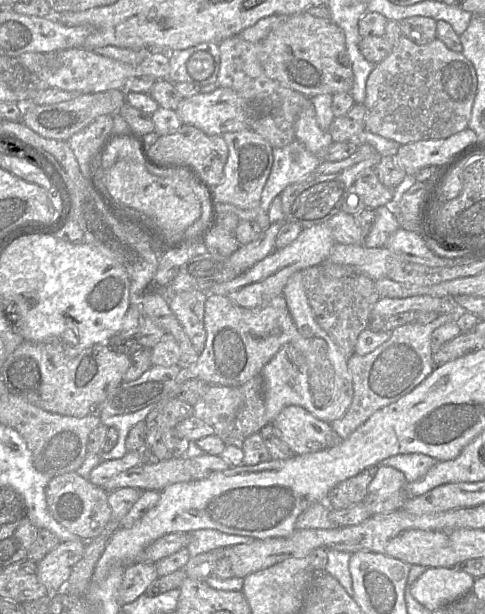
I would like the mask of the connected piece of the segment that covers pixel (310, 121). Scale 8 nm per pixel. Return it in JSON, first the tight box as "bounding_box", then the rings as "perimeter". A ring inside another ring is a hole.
{"bounding_box":[295,102,332,161],"perimeter":[[[312,102],[303,108],[295,122],[296,139],[311,153],[318,156],[321,161],[332,142],[329,131],[320,128],[316,118],[316,111]]]}

